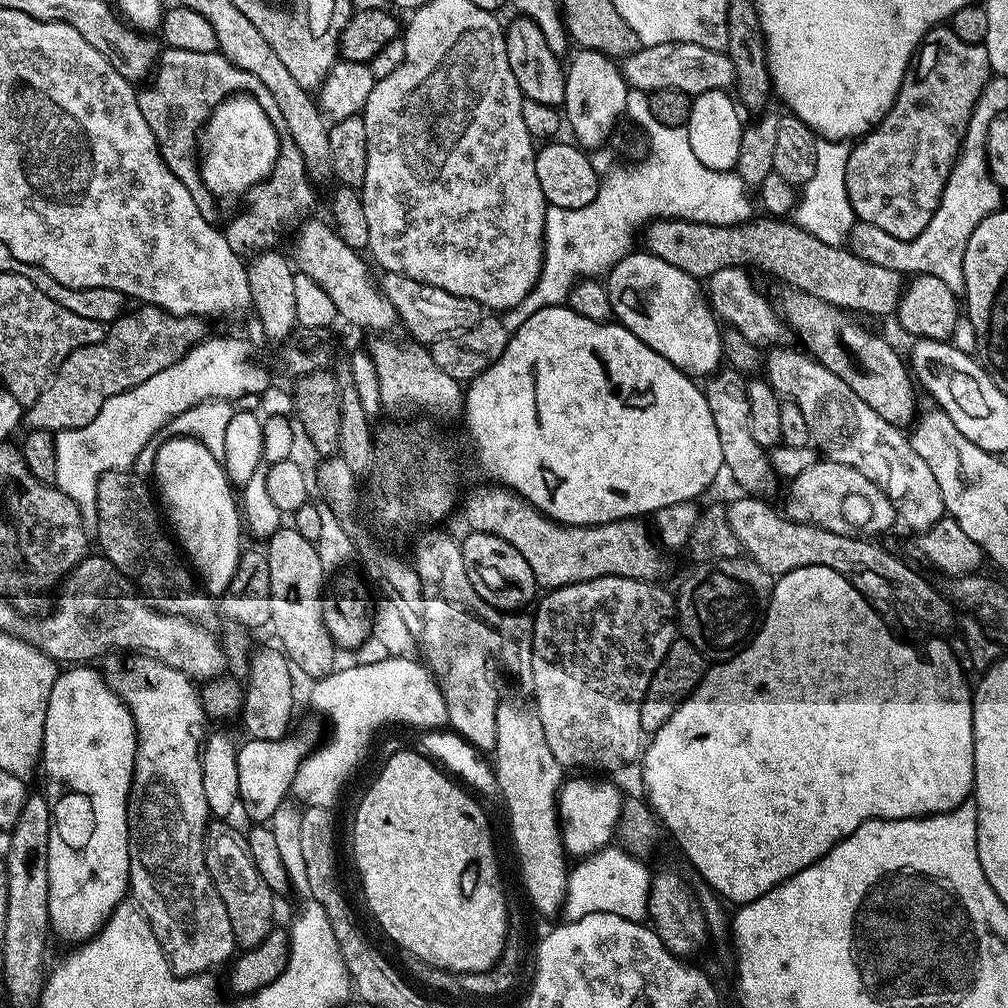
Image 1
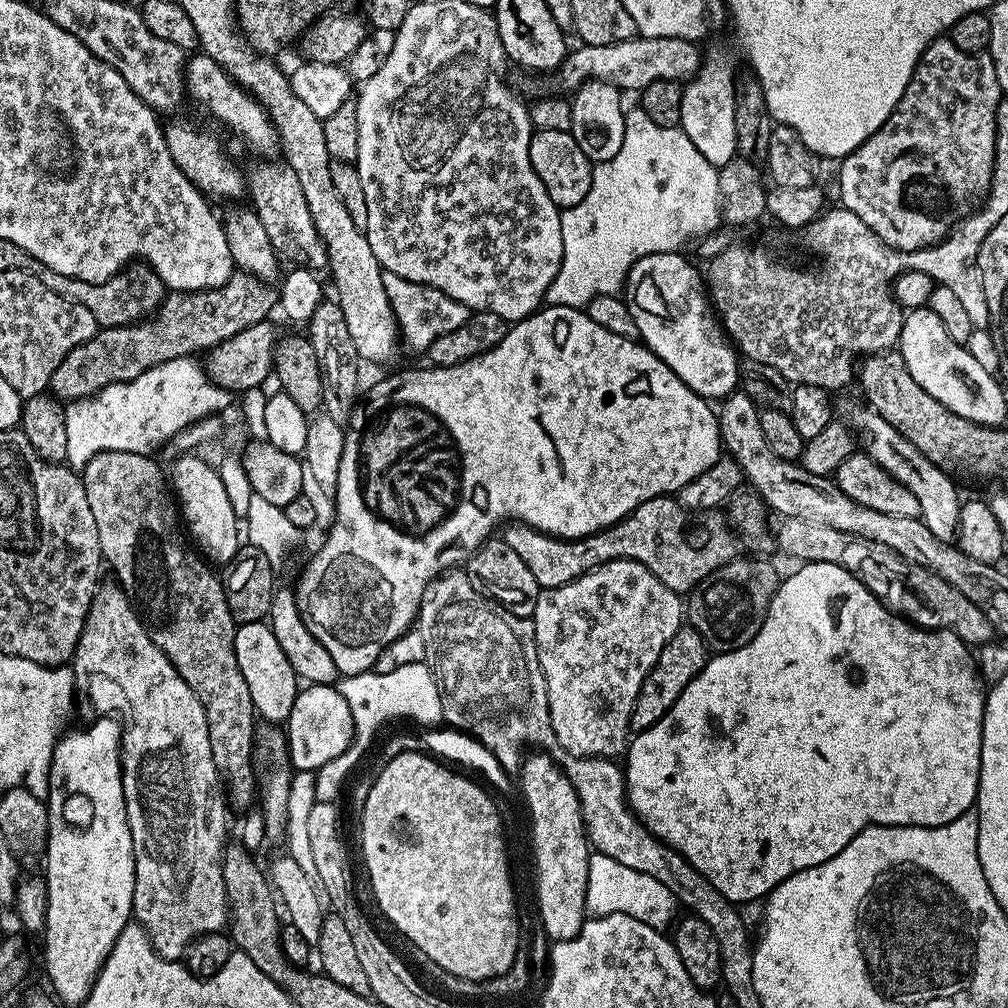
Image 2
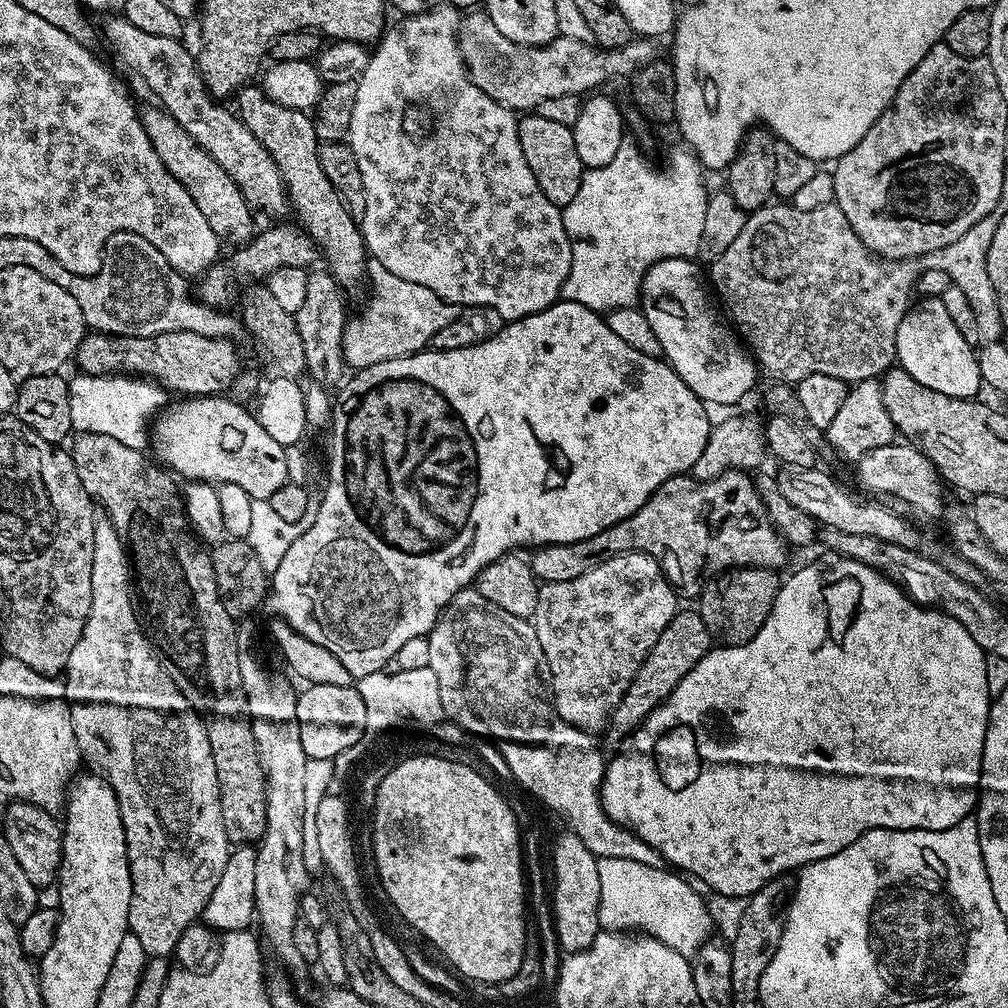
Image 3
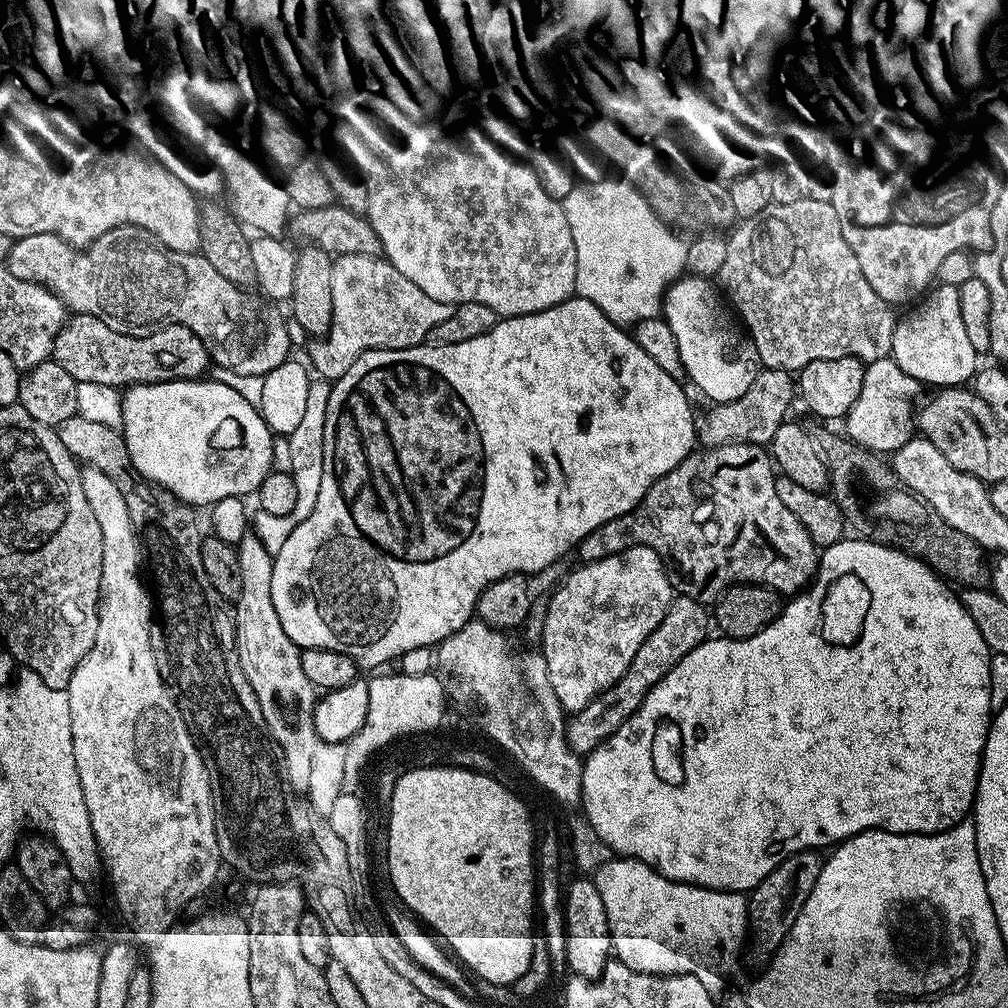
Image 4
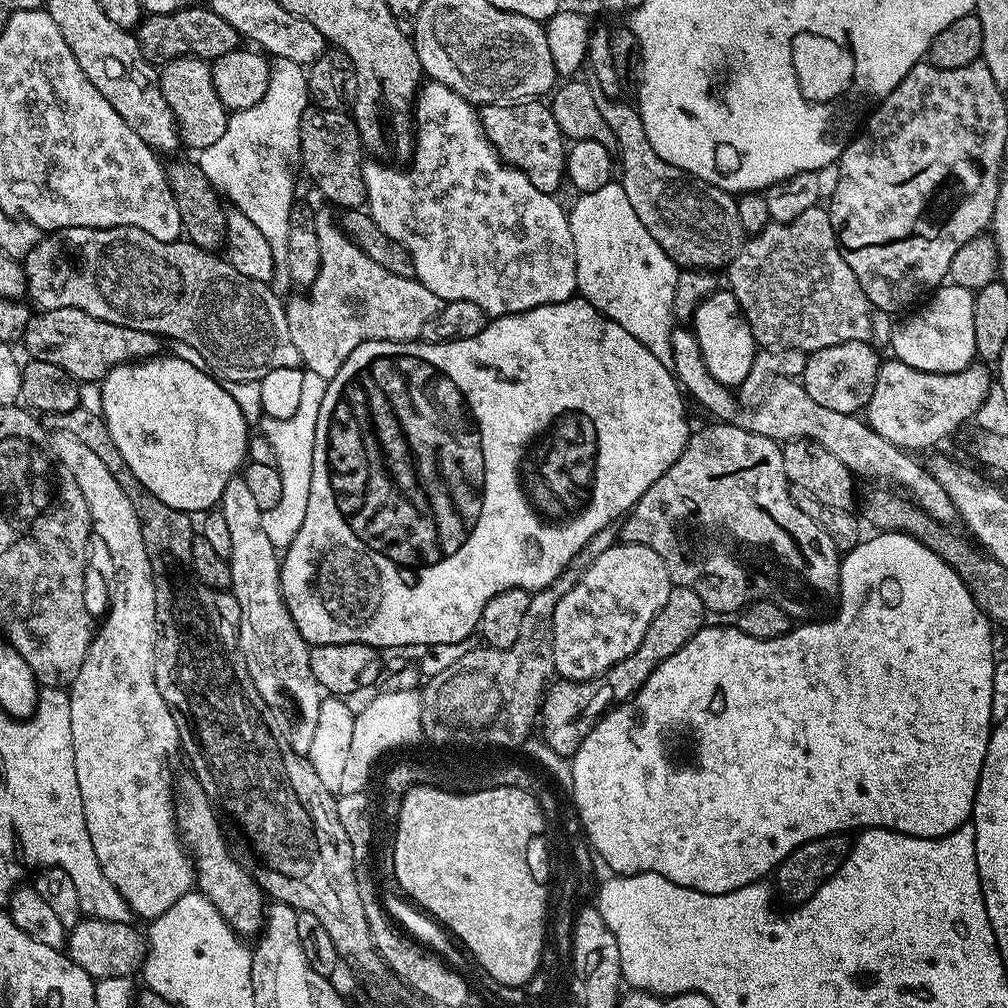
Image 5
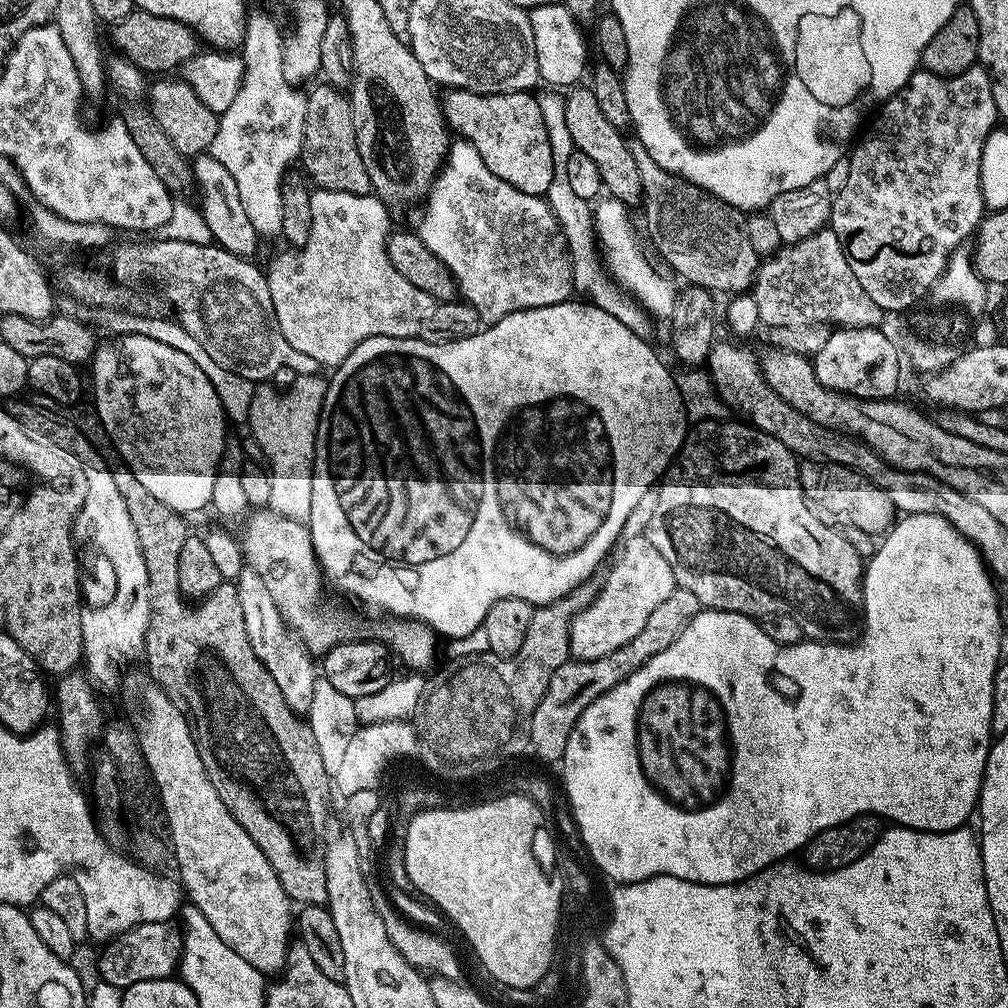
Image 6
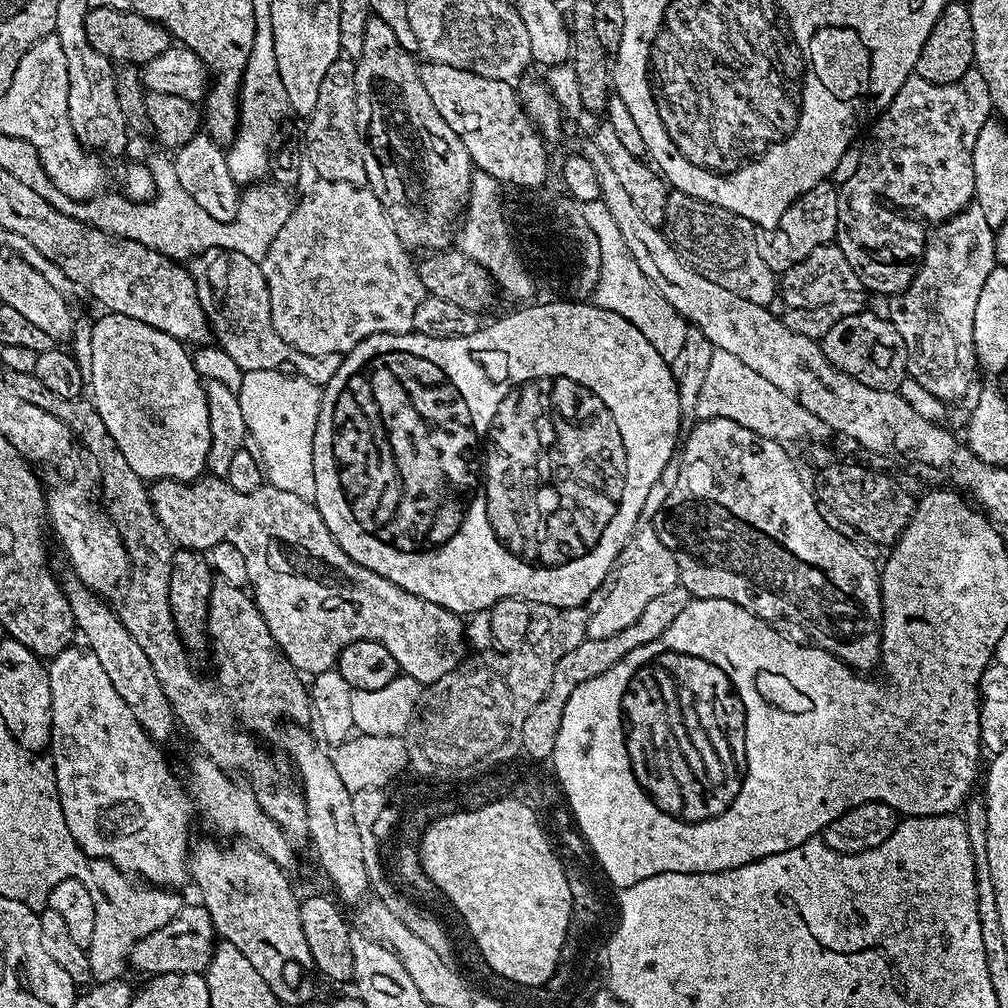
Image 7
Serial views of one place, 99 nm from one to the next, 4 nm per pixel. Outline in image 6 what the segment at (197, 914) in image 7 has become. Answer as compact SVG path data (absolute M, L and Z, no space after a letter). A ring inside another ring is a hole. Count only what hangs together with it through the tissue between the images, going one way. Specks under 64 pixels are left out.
M166 920L140 924L124 935L107 941L100 956L99 979L121 990L134 986L134 982L169 979L177 971L186 943L183 931L174 925Z

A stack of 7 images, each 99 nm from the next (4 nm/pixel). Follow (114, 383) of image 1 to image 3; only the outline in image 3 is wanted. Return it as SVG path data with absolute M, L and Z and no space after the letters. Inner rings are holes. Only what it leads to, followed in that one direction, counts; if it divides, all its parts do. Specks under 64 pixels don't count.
M276 222L273 228L268 228L264 233L261 231L247 246L241 247L233 256L225 255L223 259L212 265L211 269L199 277L200 292L198 288L198 299L203 304L213 306L224 306L232 296L232 284L239 280L260 282L267 277L269 272L279 268L303 268L311 269L312 264L318 260L318 247L312 237L299 226L291 228L288 224Z

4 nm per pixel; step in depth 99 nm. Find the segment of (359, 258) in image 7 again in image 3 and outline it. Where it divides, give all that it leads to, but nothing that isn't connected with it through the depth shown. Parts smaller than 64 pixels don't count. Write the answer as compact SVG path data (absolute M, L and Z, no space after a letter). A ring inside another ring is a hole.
M377 260L368 261L366 288L369 292L364 309L360 316L353 315L344 328L344 363L352 370L425 351L434 334L438 334L442 326L450 326L458 315L457 305L438 298L434 290L426 290L426 286L418 286L418 282L406 282L406 278L398 278L398 274L390 274Z

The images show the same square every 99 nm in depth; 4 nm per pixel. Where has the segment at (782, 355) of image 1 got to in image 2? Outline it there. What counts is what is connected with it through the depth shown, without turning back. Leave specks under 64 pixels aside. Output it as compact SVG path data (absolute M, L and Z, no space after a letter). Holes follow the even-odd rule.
M863 403L860 404L845 406L843 423L855 433L859 443L860 440L864 443L862 448L868 457L885 468L902 486L906 486L910 494L914 494L920 507L918 518L924 523L926 530L930 530L930 534L934 534L934 538L939 540L955 541L962 500L962 496L956 493L956 484L952 481L955 479L945 469L927 460L910 441L898 434L898 430L894 430L894 426L890 426L890 422L886 422Z

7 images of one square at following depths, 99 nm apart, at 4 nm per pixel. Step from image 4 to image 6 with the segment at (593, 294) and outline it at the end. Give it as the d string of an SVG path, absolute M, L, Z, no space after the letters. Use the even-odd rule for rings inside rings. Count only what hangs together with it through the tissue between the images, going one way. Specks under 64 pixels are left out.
M604 198L595 205L596 238L602 259L609 276L636 300L649 317L656 319L657 316L664 322L671 321L678 288L652 265L651 258L644 253L644 248L640 245L639 238L636 237L636 228L632 225L628 212L630 212L629 205L622 203L621 200Z

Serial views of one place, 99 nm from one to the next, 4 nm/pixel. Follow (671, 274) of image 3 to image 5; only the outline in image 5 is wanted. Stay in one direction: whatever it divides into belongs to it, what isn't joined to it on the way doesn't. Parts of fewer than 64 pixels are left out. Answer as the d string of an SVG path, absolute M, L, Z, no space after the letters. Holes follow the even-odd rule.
M717 290L705 298L690 321L706 370L720 384L740 386L750 374L751 364L755 362L758 345L740 303L734 298L731 290Z

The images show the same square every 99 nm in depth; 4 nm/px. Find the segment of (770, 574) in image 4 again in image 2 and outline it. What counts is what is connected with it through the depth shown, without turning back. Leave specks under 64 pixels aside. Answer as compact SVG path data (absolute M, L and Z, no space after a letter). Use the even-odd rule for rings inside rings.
M655 496L642 502L642 506L635 508L629 516L623 516L617 524L612 524L600 532L583 536L577 540L562 540L559 536L548 536L545 532L531 528L529 524L519 522L505 523L502 528L502 538L506 542L506 546L510 546L518 553L518 558L522 558L522 562L526 562L530 574L534 574L534 582L538 582L538 586L542 590L566 586L566 582L574 582L582 574L593 572L606 562L633 560L646 566L646 570L650 570L650 574L658 577L670 590L674 590L678 594L687 594L697 588L711 572L718 570L723 564L729 564L731 560L737 559L737 533L729 527L723 515L714 515L718 514L705 515L703 517L705 520L700 520L697 524L684 524L686 511L676 498Z

